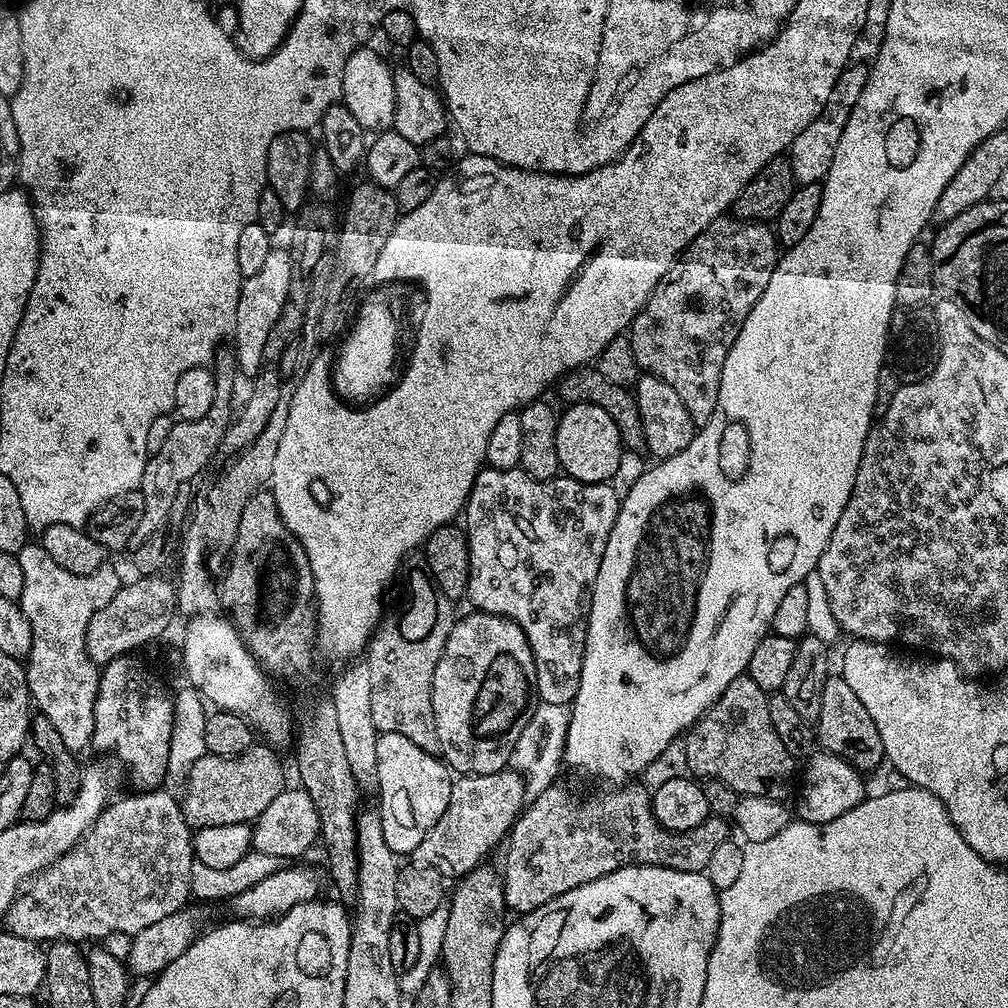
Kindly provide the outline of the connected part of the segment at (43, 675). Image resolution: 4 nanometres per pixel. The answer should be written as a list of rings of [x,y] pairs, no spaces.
[[[29,542],[18,553],[25,581],[19,598],[20,609],[30,622],[32,649],[26,657],[28,695],[39,715],[50,718],[54,730],[70,751],[80,754],[91,745],[94,734],[94,706],[100,689],[101,669],[88,657],[86,630],[90,618],[118,594],[122,579],[111,566],[89,576],[62,570],[39,543]]]

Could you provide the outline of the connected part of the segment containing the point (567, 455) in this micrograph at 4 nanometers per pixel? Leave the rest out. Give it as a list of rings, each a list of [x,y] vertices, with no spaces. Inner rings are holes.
[[[569,404],[559,413],[556,425],[558,426],[558,462],[560,471],[578,482],[587,484],[603,484],[611,481],[618,470],[619,458],[626,451],[621,439],[618,426],[614,426],[614,418],[602,410],[602,406],[593,404]]]

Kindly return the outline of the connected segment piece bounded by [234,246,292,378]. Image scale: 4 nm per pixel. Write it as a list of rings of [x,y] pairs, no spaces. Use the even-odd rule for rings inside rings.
[[[273,246],[266,262],[258,269],[258,274],[250,274],[240,286],[238,310],[236,311],[236,330],[234,341],[236,349],[237,369],[248,378],[255,377],[265,367],[264,351],[266,338],[270,338],[270,330],[274,330],[274,322],[278,322],[278,314],[282,314],[282,306],[286,306],[286,298],[290,294],[292,281],[292,253],[286,247]]]

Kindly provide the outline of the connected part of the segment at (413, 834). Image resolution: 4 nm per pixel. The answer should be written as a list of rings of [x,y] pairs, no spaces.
[[[380,733],[378,782],[375,787],[380,791],[378,811],[390,850],[397,854],[415,853],[422,838],[426,838],[438,818],[446,814],[453,783],[453,773],[440,756],[426,754],[422,746],[414,746],[414,742],[410,742],[410,738],[402,738],[402,734]]]

